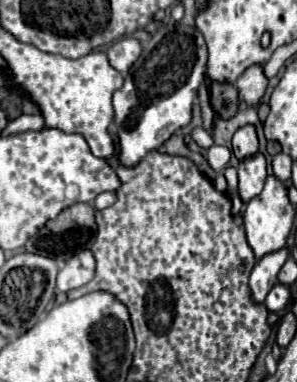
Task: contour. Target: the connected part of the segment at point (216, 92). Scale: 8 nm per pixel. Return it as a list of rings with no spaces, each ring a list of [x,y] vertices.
[[[211,84],[211,108],[221,118],[231,118],[239,110],[235,84]]]

